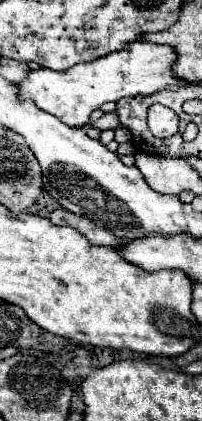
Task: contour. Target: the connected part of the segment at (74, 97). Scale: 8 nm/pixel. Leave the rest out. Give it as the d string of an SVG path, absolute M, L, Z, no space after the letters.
M134 41L128 45L128 49L110 53L102 59L94 59L90 63L78 63L66 71L52 71L52 69L36 69L30 71L28 79L20 83L20 97L22 99L32 99L40 109L56 115L70 127L84 127L90 123L90 113L100 109L102 103L108 101L118 101L122 97L134 97L134 95L154 95L158 91L176 91L180 89L186 81L182 81L174 71L172 65L176 63L176 51L170 45L156 45L150 41Z

